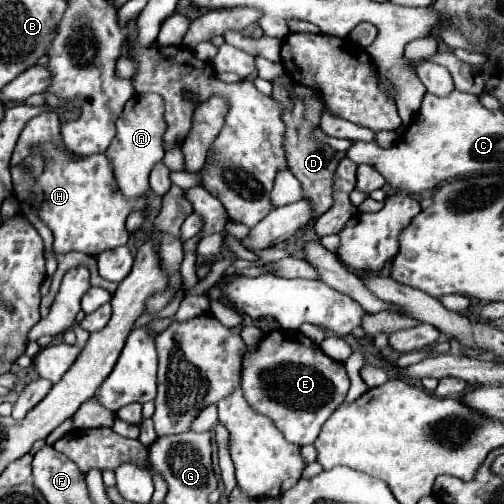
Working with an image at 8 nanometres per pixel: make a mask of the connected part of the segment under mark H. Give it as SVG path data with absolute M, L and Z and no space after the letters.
M44 112L32 118L26 128L20 132L16 142L10 166L20 164L28 156L40 156L44 160L44 170L36 178L32 186L32 206L38 218L52 230L54 234L54 252L82 252L88 256L100 254L108 248L124 246L130 238L124 228L126 216L134 210L146 210L148 196L144 198L124 198L116 186L116 178L112 174L110 158L100 154L80 156L72 160L72 152L66 148L60 132L60 118L56 112Z

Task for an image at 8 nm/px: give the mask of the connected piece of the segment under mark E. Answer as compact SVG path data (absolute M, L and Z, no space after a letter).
M298 330L268 332L258 344L246 346L242 356L240 386L246 402L264 414L292 444L312 444L322 424L344 402L350 380L342 362L322 354L320 346Z

